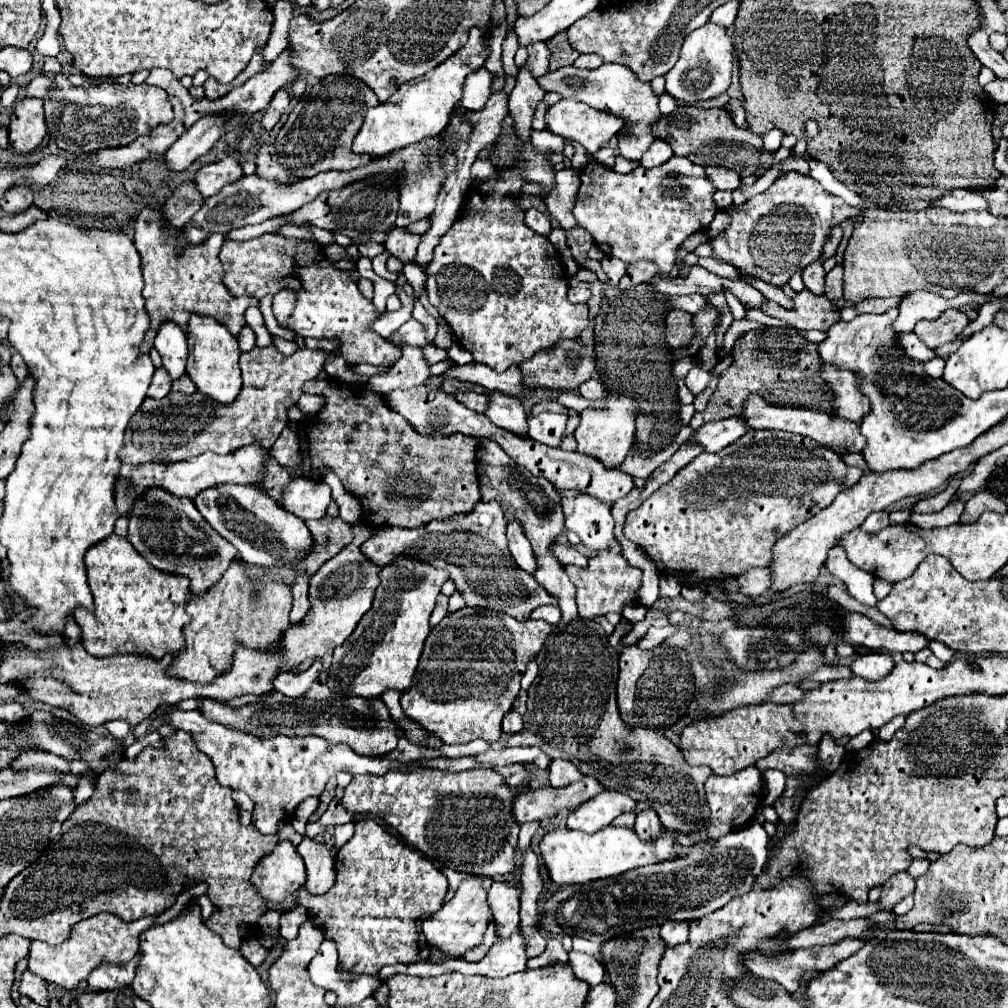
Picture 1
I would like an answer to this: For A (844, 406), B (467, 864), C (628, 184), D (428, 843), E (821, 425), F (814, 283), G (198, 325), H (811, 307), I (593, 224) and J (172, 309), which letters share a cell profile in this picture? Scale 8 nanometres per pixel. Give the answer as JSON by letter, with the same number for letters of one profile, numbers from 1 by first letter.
{"A":1,"B":2,"C":3,"D":2,"E":4,"F":5,"G":6,"H":7,"I":3,"J":8}

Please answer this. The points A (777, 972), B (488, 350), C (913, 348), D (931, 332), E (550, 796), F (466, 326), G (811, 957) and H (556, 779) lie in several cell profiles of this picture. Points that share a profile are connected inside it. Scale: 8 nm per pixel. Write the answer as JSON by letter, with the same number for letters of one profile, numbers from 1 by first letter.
{"A":1,"B":2,"C":3,"D":4,"E":5,"F":2,"G":1,"H":6}

